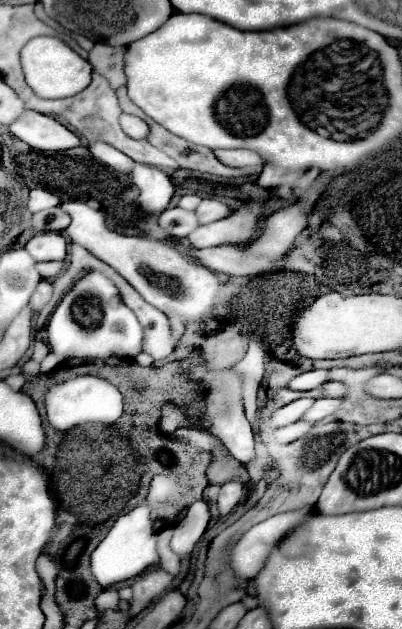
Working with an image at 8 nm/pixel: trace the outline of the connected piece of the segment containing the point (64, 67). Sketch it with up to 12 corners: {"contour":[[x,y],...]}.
{"contour":[[58,37],[22,49],[28,85],[44,99],[72,97],[92,65]]}

